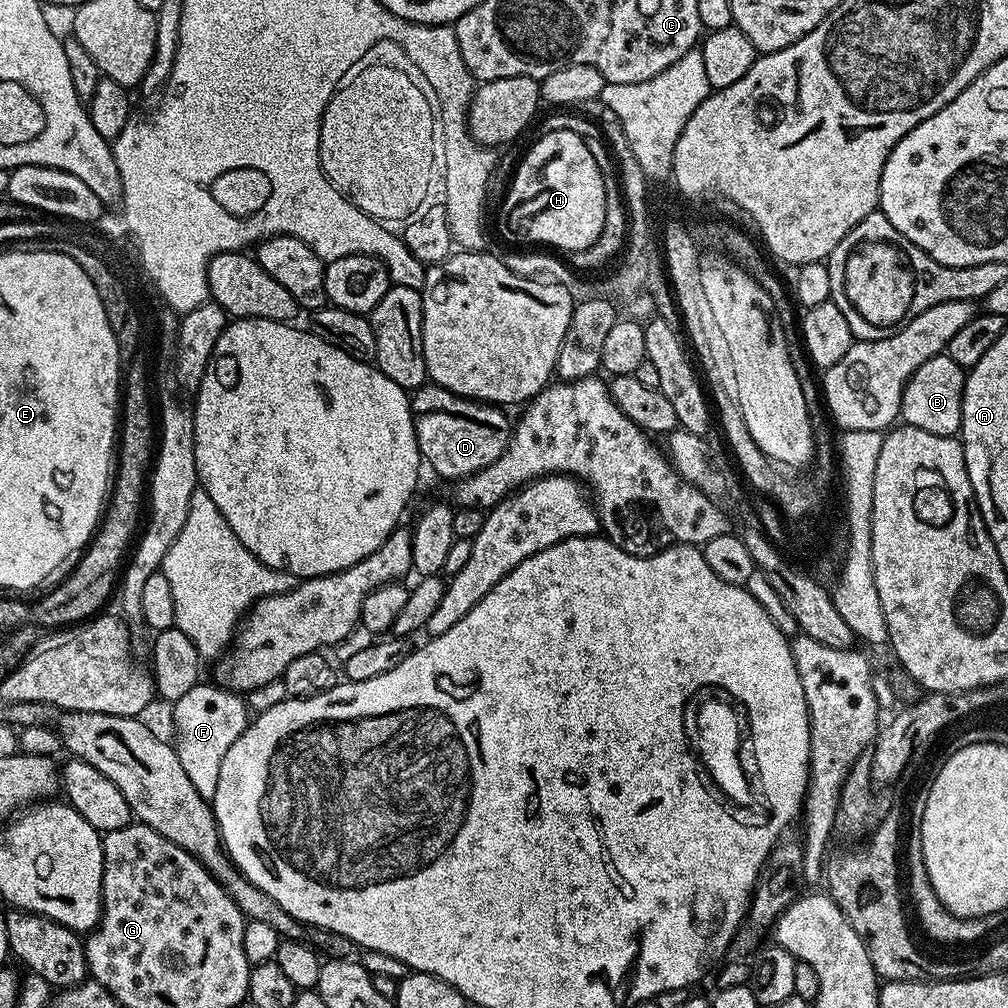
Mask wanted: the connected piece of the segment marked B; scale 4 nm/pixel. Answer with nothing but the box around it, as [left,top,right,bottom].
[900,354,965,436]

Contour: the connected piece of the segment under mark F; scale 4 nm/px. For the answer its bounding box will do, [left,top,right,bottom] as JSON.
[172,682,250,802]

